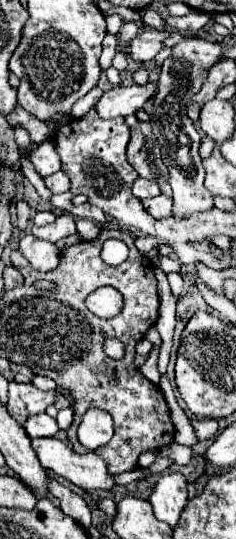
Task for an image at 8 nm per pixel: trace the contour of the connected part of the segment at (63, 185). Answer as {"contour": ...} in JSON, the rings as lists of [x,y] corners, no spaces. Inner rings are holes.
{"contour":[[[63,170],[55,172],[53,176],[47,176],[45,178],[45,186],[51,190],[51,192],[67,192],[69,190],[69,178],[65,176]]]}

